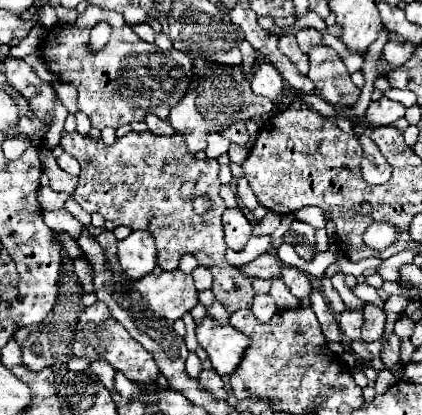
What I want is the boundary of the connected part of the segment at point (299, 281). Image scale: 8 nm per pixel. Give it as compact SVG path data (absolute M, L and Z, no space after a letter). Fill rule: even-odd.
M281 266L281 280L285 282L285 286L289 288L289 292L297 298L303 298L303 296L309 296L311 292L311 280L309 280L309 274L293 268L293 266Z

